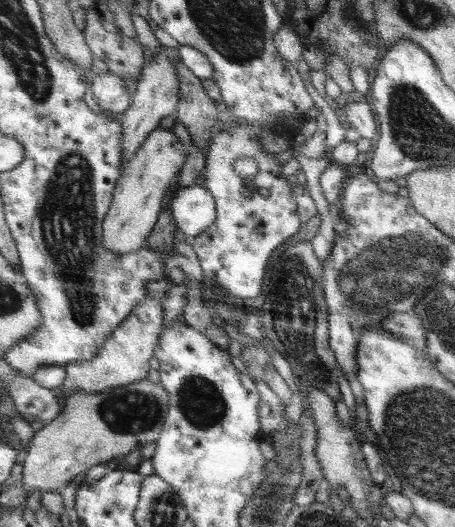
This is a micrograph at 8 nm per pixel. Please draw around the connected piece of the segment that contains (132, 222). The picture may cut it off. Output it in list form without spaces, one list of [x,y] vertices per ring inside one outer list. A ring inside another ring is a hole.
[[[160,127],[154,129],[146,137],[142,147],[134,153],[134,157],[123,164],[122,175],[114,188],[112,203],[102,224],[102,247],[108,253],[126,255],[144,247],[158,221],[159,213],[163,210],[163,197],[174,176],[180,173],[186,162],[188,148],[190,144],[184,145],[180,142],[172,129]]]

